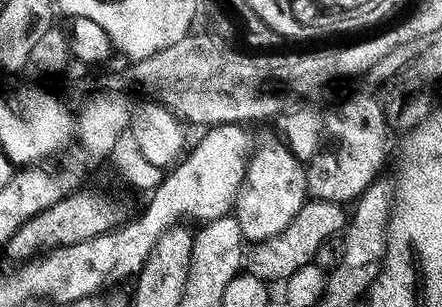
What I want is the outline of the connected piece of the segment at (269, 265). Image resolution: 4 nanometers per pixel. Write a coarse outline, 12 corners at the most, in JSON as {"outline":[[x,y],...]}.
{"outline":[[309,199],[247,254],[249,274],[287,283],[348,228],[345,206]]}

